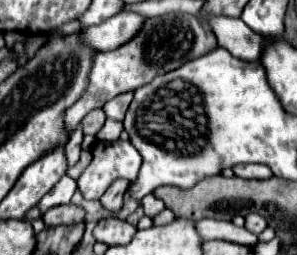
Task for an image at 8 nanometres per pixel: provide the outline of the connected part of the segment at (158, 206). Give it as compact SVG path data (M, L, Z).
M148 194L148 196L142 198L142 208L144 208L144 214L146 214L146 216L154 218L158 212L164 210L164 204L162 204L154 194Z

